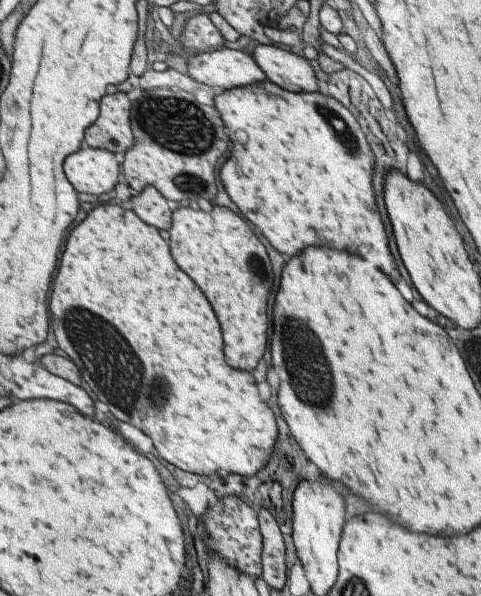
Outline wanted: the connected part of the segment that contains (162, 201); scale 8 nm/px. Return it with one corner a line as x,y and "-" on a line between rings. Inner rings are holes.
145,187
138,196
131,197
133,210
151,226
169,230
173,226
174,211
169,208
169,199
155,187

